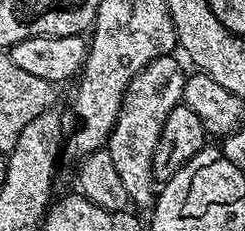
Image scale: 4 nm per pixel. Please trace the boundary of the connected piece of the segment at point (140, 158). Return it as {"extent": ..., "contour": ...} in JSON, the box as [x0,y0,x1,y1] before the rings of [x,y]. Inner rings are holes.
{"extent":[105,55,187,211],"contour":[[[168,55],[153,59],[129,83],[120,104],[116,123],[106,141],[105,148],[113,155],[117,176],[125,186],[128,202],[132,206],[136,205],[134,206],[136,210],[147,211],[155,204],[157,182],[151,170],[153,147],[157,147],[165,115],[169,115],[169,111],[173,111],[173,107],[180,104],[183,99],[183,88],[187,77],[176,57]]]}

